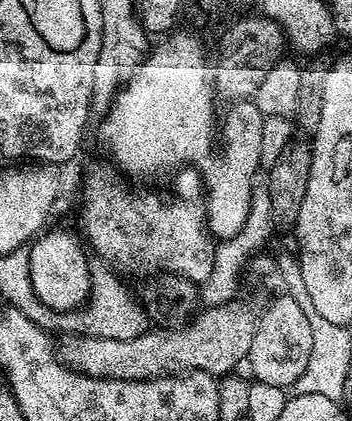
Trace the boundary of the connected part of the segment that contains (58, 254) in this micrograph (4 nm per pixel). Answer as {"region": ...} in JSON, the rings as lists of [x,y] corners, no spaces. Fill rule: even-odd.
{"region":[[[51,230],[28,250],[30,280],[33,281],[33,292],[39,299],[39,305],[54,311],[71,312],[88,301],[92,270],[88,266],[88,258],[84,255],[86,250],[80,238],[76,239],[68,230]]]}

